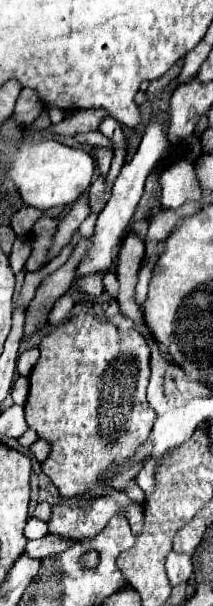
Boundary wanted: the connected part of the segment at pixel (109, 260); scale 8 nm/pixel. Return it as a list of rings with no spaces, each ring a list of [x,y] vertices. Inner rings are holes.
[[[165,110],[153,112],[149,122],[147,122],[147,128],[145,128],[145,134],[143,134],[143,140],[139,144],[137,154],[133,156],[131,162],[127,162],[121,168],[121,174],[117,176],[117,180],[113,184],[111,200],[107,202],[107,206],[99,214],[99,220],[97,220],[97,226],[95,226],[95,234],[93,234],[93,246],[89,248],[83,264],[77,268],[77,276],[95,274],[95,272],[101,272],[101,270],[105,272],[113,264],[113,248],[119,242],[119,238],[123,236],[123,230],[127,228],[127,224],[129,224],[129,220],[131,220],[131,216],[133,216],[133,212],[137,208],[137,202],[139,202],[139,198],[143,194],[145,178],[151,172],[151,168],[163,160],[163,156],[165,156],[165,152],[169,148],[169,138],[167,138],[165,128],[167,128],[165,126]]]

